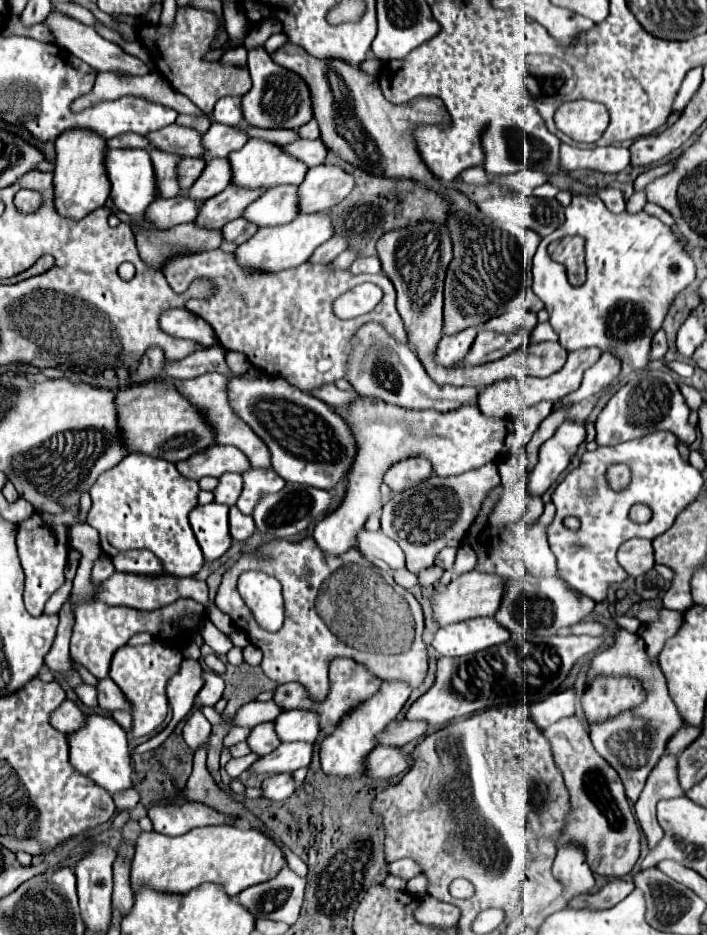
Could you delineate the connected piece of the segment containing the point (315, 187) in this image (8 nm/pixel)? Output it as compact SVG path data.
M319 165L307 171L303 185L299 185L301 213L327 211L341 203L355 187L355 177L337 165Z

